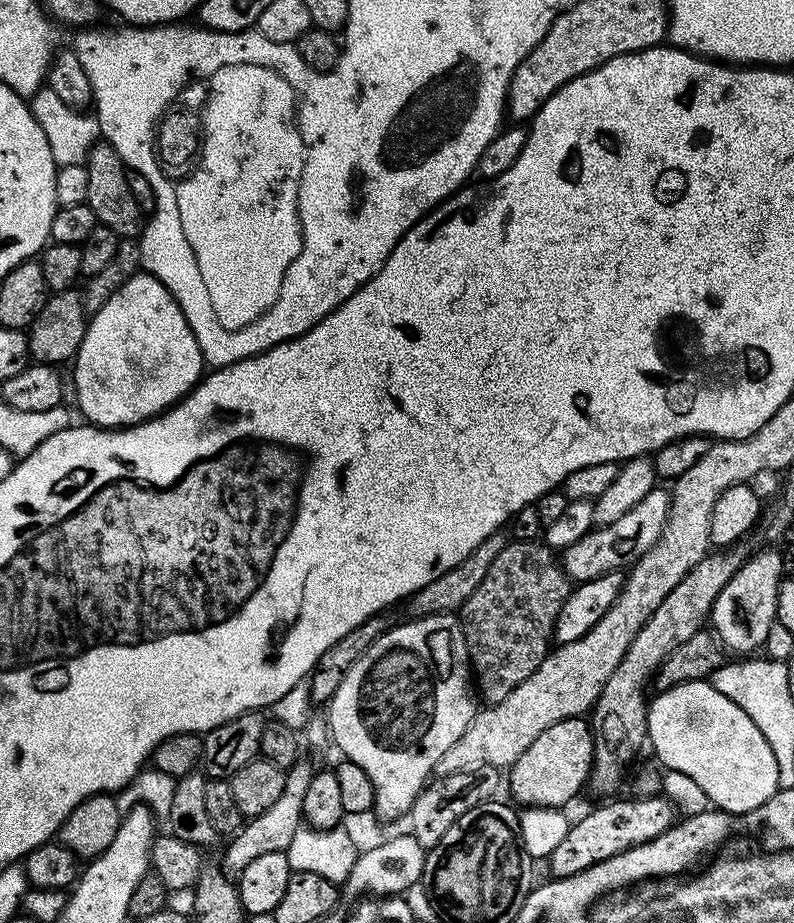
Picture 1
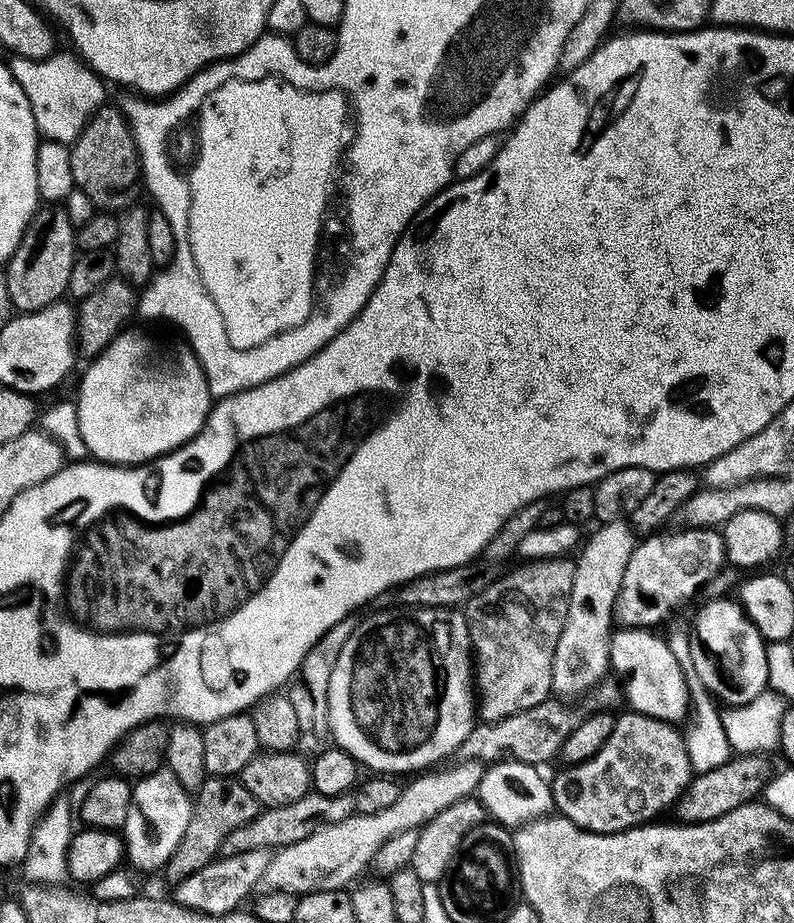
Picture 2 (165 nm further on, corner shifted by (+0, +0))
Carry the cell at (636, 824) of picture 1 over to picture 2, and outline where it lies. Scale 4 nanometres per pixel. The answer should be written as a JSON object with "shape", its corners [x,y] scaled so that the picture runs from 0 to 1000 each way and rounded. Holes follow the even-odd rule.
{"shape":[[[955,815],[927,817],[917,821],[912,829],[901,828],[873,840],[866,855],[851,867],[850,887],[858,893],[883,893],[909,886],[909,882],[919,882],[919,878],[929,878],[929,873],[948,870],[975,840],[972,822],[971,818]]]}

